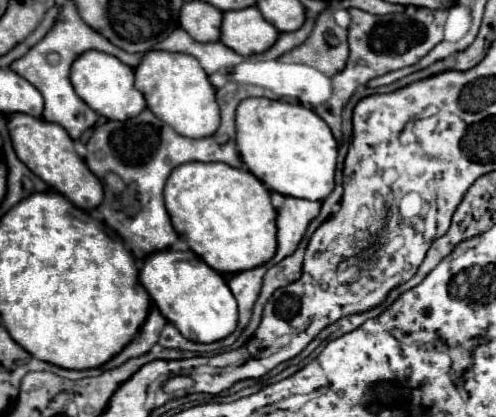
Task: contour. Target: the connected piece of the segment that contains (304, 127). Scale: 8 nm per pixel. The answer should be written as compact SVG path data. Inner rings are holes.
M246 98L235 114L236 146L244 166L270 190L304 198L324 200L334 190L338 146L326 122L302 104Z

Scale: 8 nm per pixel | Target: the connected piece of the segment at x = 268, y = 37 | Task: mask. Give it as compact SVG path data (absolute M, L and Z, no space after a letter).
M256 6L224 12L220 32L220 42L242 56L262 54L278 38L278 30L262 18Z

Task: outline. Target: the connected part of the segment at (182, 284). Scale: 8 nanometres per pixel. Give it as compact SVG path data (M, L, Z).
M162 250L150 254L140 270L140 282L158 310L162 310L162 316L170 320L184 338L208 344L222 340L236 330L238 308L224 276L204 264L192 250Z

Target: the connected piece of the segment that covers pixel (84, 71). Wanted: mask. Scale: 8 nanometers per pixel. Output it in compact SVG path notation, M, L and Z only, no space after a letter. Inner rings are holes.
M98 50L82 52L70 68L70 82L76 94L98 114L108 120L126 120L138 116L146 108L144 96L134 88L134 70L122 64L116 56Z

